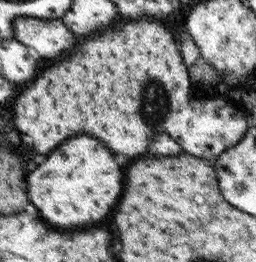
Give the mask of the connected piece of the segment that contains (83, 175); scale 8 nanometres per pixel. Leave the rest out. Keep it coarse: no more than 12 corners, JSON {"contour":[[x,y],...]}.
{"contour":[[87,135],[59,143],[24,179],[39,217],[101,223],[121,171]]}

